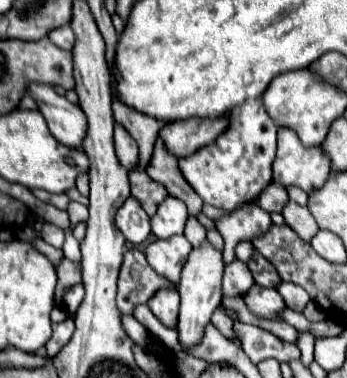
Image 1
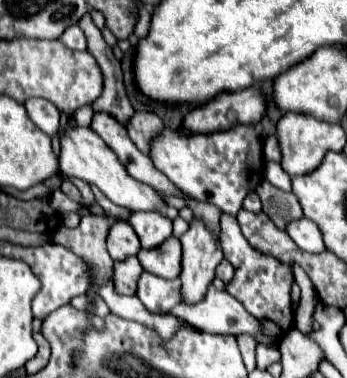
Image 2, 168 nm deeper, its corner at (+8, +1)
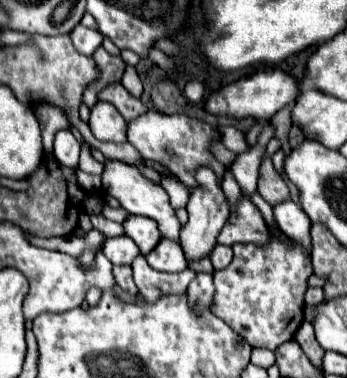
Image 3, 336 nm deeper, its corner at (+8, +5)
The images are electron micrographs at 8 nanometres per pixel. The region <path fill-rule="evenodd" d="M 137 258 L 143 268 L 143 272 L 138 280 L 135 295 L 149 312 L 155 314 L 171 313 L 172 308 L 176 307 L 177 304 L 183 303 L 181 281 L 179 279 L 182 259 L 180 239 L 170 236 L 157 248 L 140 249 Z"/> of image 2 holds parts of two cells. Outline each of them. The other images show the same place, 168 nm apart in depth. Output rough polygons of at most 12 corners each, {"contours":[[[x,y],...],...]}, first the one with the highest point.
{"contours":[[[170,236],[157,248],[140,249],[143,271],[179,278],[180,239]],[[146,271],[135,295],[149,312],[171,313],[183,303],[179,278]]]}

